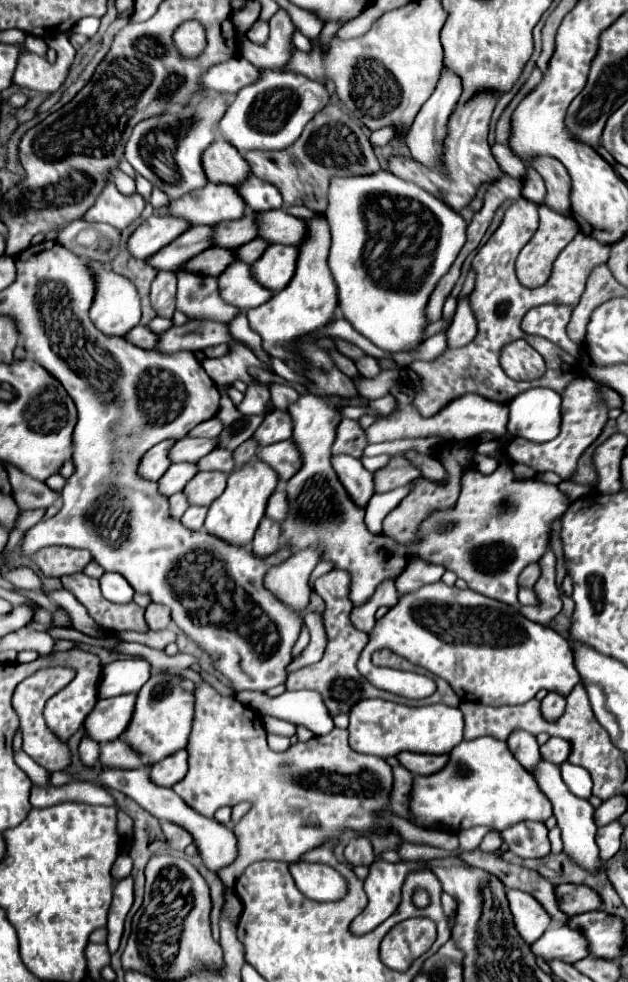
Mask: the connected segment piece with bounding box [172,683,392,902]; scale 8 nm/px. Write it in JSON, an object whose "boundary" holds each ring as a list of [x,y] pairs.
{"boundary":[[[202,683],[196,691],[196,715],[194,715],[194,727],[188,741],[188,773],[182,781],[178,781],[172,789],[178,797],[186,801],[192,809],[196,809],[204,817],[214,817],[214,811],[224,805],[236,805],[240,801],[252,801],[250,813],[242,817],[240,823],[234,825],[234,833],[238,839],[238,855],[236,861],[224,869],[220,869],[218,877],[220,881],[232,889],[234,881],[240,877],[240,873],[254,861],[260,859],[276,859],[286,861],[290,865],[290,873],[298,885],[298,889],[307,898],[320,901],[336,901],[341,898],[341,875],[326,865],[326,869],[320,869],[318,863],[300,861],[300,857],[320,845],[332,845],[342,839],[342,835],[348,833],[368,833],[376,831],[392,831],[390,823],[380,817],[380,811],[388,809],[388,795],[392,793],[392,767],[386,763],[386,759],[360,755],[350,749],[348,745],[348,731],[334,727],[328,735],[312,737],[306,743],[294,743],[284,753],[276,753],[266,743],[266,729],[260,719],[260,713],[256,713],[250,707],[244,707],[232,697],[220,695],[214,687],[208,683]]]}

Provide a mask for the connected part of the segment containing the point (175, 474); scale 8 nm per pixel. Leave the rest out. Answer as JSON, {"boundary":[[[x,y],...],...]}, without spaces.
{"boundary":[[[174,463],[164,477],[158,481],[160,485],[160,493],[164,493],[166,497],[170,497],[172,493],[178,493],[184,489],[184,485],[198,473],[200,469],[196,469],[196,463]]]}

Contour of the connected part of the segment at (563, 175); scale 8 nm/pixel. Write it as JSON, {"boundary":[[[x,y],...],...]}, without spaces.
{"boundary":[[[530,157],[528,163],[542,173],[542,179],[546,181],[546,205],[556,213],[570,211],[570,177],[564,165],[554,157]]]}

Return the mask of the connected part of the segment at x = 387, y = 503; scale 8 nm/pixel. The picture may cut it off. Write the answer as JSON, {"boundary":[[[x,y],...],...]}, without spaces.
{"boundary":[[[410,485],[408,487],[398,487],[394,491],[388,491],[388,493],[378,493],[372,497],[372,501],[368,503],[366,507],[366,527],[370,533],[376,533],[380,535],[382,533],[382,519],[410,493]]]}

